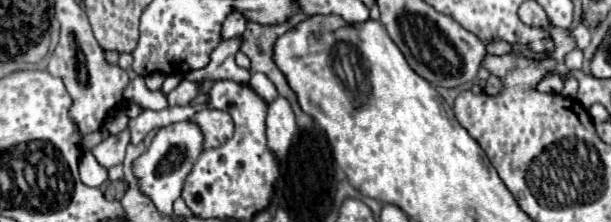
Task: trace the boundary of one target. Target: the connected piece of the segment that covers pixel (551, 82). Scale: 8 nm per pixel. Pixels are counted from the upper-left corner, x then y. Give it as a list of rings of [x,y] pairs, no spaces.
[[[548,76],[548,78],[540,80],[540,86],[536,86],[536,90],[544,90],[544,92],[560,94],[560,92],[562,92],[562,80],[560,80],[558,76]]]

